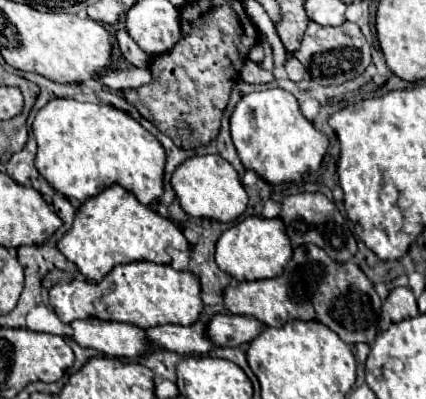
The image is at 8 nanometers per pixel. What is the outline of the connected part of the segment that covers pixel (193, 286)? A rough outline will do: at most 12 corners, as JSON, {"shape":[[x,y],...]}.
{"shape":[[155,262],[119,264],[99,284],[55,284],[65,324],[93,316],[187,326],[199,280]]}

